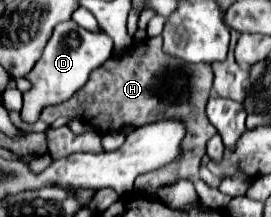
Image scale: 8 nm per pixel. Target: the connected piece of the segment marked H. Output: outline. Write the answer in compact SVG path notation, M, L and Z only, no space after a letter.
M145 38L143 42L125 48L121 56L111 56L103 66L91 72L87 84L67 102L47 106L41 112L41 120L53 124L55 118L87 118L87 108L91 108L91 128L103 136L107 132L121 132L125 128L137 128L143 124L171 120L179 116L187 124L187 136L183 138L183 156L167 168L157 168L155 172L145 172L135 178L135 192L159 200L159 188L171 186L179 180L195 180L199 176L199 160L205 154L207 140L217 132L205 114L205 104L211 92L213 72L209 64L187 64L185 60L175 60L163 52L163 38Z

